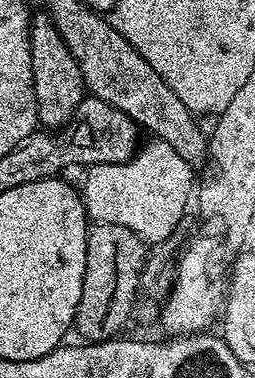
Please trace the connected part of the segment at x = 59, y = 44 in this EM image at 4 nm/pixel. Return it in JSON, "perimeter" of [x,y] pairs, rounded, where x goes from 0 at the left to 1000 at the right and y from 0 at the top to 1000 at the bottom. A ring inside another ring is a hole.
{"perimeter":[[[133,45],[114,74],[145,320],[165,336],[220,349],[282,317],[294,307],[294,286],[310,286],[310,275],[341,254],[341,241],[325,190],[310,190],[310,169],[294,169],[294,148],[278,148],[263,116],[247,116],[247,95],[231,95],[231,85],[188,45],[157,45]]]}

